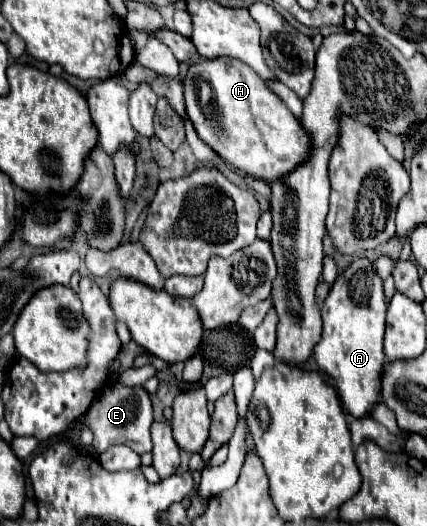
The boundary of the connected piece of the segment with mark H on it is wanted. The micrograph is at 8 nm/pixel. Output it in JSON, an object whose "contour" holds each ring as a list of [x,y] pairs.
{"contour":[[[199,59],[189,65],[181,81],[185,111],[197,135],[235,169],[277,181],[309,153],[309,137],[285,107],[285,103],[265,85],[265,81],[237,59]]]}

